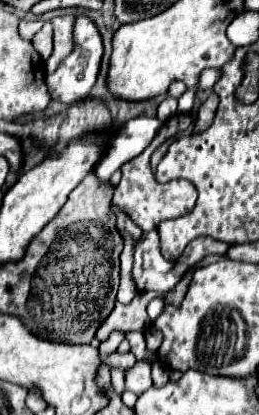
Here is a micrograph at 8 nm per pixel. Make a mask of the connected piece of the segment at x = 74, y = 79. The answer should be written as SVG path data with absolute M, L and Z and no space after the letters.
M78 16L76 26L74 26L74 52L60 62L60 66L54 74L46 74L46 84L48 84L52 98L60 100L64 104L82 102L90 94L90 90L96 82L100 58L102 58L102 40L100 40L96 24L86 16Z

